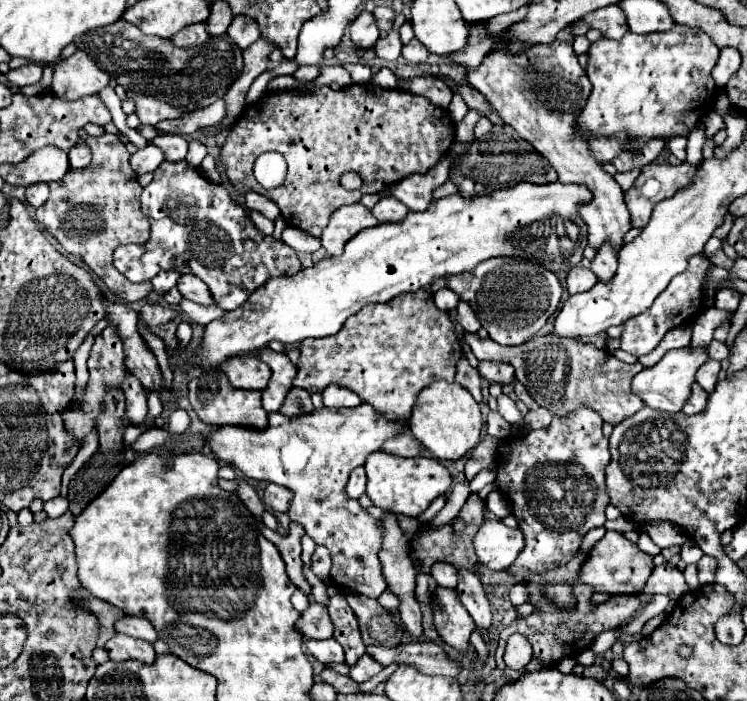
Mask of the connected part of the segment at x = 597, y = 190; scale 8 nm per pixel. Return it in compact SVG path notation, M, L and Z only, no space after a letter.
M571 25L565 27L549 45L533 45L525 49L521 43L509 45L505 39L499 45L501 47L495 47L483 57L479 67L465 73L467 83L483 93L499 117L551 163L559 175L559 183L579 183L591 191L593 199L579 205L579 215L589 231L589 245L599 249L603 241L611 241L617 243L615 247L621 247L623 235L631 229L623 191L603 169L601 161L595 159L587 143L569 137L571 127L575 125L575 115L579 115L587 95L591 93L591 81L573 51Z

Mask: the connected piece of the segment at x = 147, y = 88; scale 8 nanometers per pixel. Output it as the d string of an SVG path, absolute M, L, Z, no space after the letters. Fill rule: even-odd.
M119 19L113 25L99 27L89 37L91 43L89 47L85 47L85 53L111 79L115 79L125 89L149 93L163 99L165 103L185 109L201 109L223 97L243 71L243 51L231 41L227 33L219 37L209 37L207 43L185 49L175 47L167 39L143 35L139 27Z

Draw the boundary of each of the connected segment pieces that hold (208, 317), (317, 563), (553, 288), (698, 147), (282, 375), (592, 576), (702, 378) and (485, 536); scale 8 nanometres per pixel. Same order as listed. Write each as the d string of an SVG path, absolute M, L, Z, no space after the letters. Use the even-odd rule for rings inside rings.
M183 299L179 307L181 307L181 311L189 317L189 321L199 323L199 325L207 325L207 323L211 323L213 319L217 319L217 317L221 317L221 315L225 313L225 311L219 311L219 307L213 307L213 305L203 307L203 305L191 303L191 301L187 301L187 299Z
M317 545L317 547L315 547L315 553L311 555L311 571L313 571L321 581L327 581L327 579L329 579L329 569L331 569L329 551L327 551L327 547Z
M513 257L487 259L471 275L451 275L449 287L473 307L489 337L499 345L521 345L529 341L555 313L563 295L555 273L537 263Z
M696 127L691 131L691 137L687 137L687 158L686 162L691 163L691 165L699 166L701 164L700 153L702 152L702 147L706 142L706 136L701 127Z
M269 347L259 351L259 357L273 371L271 381L269 381L269 385L263 391L263 409L267 413L279 411L283 401L285 401L285 397L287 397L287 393L293 387L293 379L297 375L297 367L289 361L289 357L285 353L275 353Z
M607 531L605 537L595 543L591 549L587 561L581 567L579 581L591 585L595 591L603 591L609 595L621 595L621 593L641 593L643 583L647 581L647 575L651 575L653 567L653 557L647 553L641 553L635 543L627 541L621 533L617 531Z
M709 359L707 363L703 363L697 371L697 383L707 391L711 393L715 389L715 383L717 383L717 375L721 371L721 365L713 359Z
M499 519L483 521L473 543L479 563L493 571L507 569L525 545L521 531L505 527Z

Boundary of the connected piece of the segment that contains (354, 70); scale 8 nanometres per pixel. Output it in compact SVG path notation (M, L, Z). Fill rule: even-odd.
M343 63L343 67L351 73L353 83L369 83L373 79L373 73L367 65L361 63Z

